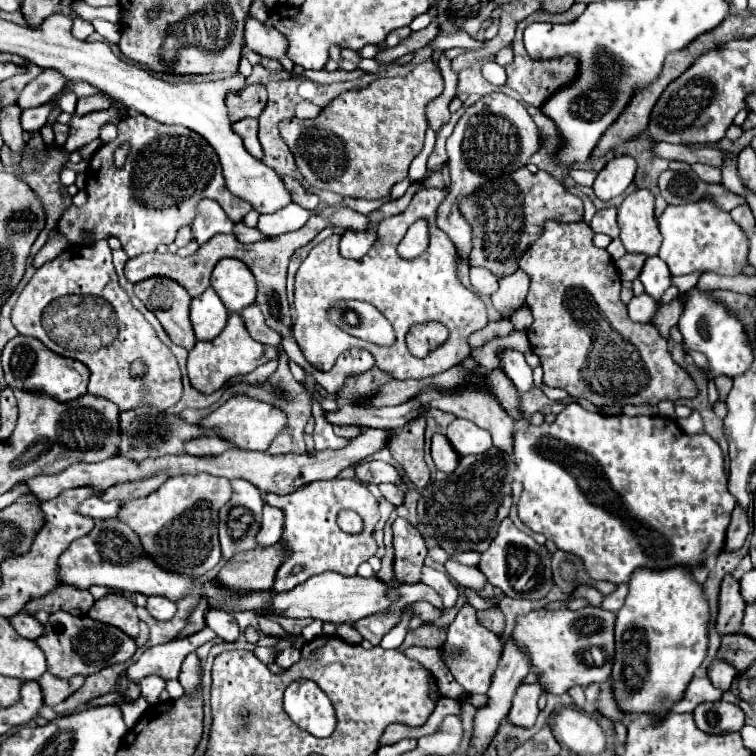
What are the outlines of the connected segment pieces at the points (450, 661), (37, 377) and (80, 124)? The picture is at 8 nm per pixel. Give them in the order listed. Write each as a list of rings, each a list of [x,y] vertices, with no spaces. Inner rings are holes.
[[[470,604],[462,606],[462,610],[456,616],[456,620],[448,628],[446,654],[444,654],[444,662],[450,666],[456,682],[468,694],[486,694],[488,688],[490,688],[492,672],[496,670],[498,658],[500,658],[500,652],[502,652],[500,638],[496,634],[492,634],[488,628],[484,628],[476,620],[476,610]]]
[[[16,336],[4,346],[2,368],[4,368],[4,376],[10,384],[10,388],[46,392],[48,396],[52,396],[60,402],[70,402],[70,400],[82,396],[86,392],[88,378],[90,378],[90,372],[82,362],[64,358],[64,356],[48,350],[40,340],[24,338],[24,336]]]
[[[110,108],[108,112],[94,112],[94,114],[86,114],[86,116],[78,116],[74,114],[72,120],[70,120],[70,134],[68,134],[68,140],[64,142],[62,150],[66,154],[78,150],[80,146],[86,146],[90,144],[94,138],[98,138],[100,134],[100,128],[106,124],[106,122],[116,122],[120,116],[118,110]]]

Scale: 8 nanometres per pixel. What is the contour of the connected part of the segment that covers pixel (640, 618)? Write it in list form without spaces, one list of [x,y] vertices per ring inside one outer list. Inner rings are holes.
[[[640,568],[634,572],[626,602],[616,616],[616,654],[610,676],[614,700],[626,716],[622,724],[628,726],[640,714],[652,714],[660,720],[684,698],[686,686],[708,650],[708,618],[704,590],[694,582],[690,570],[652,572]]]

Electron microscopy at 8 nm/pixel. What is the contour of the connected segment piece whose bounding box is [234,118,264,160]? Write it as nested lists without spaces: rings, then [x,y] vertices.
[[[244,118],[244,120],[236,122],[234,128],[244,138],[244,146],[248,148],[248,152],[254,158],[262,160],[264,152],[262,152],[262,146],[260,146],[260,140],[258,140],[258,120],[256,118]]]

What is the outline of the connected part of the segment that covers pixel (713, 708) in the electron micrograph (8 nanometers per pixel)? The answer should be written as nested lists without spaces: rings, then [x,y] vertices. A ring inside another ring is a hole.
[[[718,700],[718,702],[702,702],[694,710],[696,726],[706,734],[722,734],[722,732],[738,732],[744,726],[744,712],[740,706]]]

